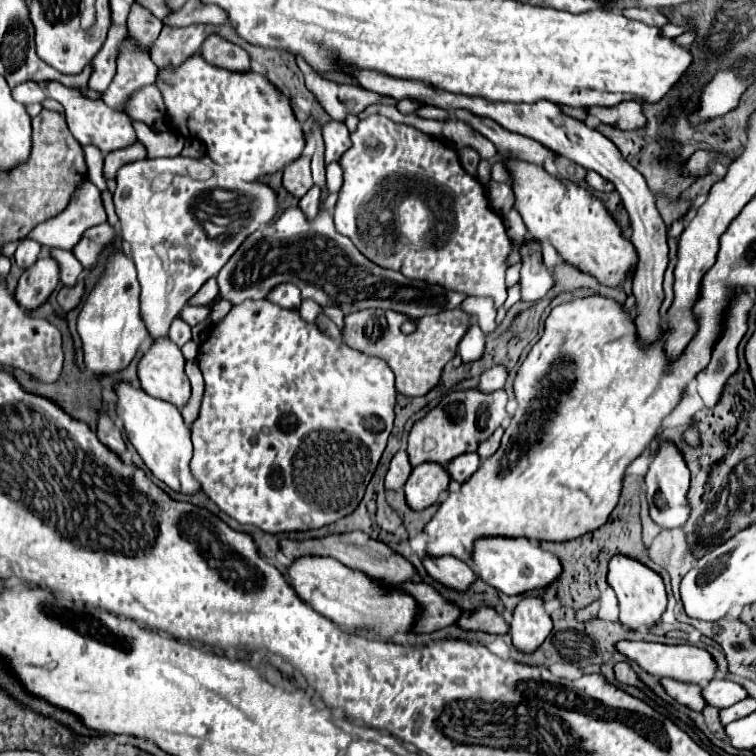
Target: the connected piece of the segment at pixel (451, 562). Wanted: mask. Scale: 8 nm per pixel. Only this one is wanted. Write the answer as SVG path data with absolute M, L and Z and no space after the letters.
M425 555L423 567L427 569L427 573L433 579L437 579L439 583L443 583L447 587L459 589L459 591L465 591L469 587L469 583L475 579L473 569L467 563L463 563L451 555L441 555L439 559L431 559L429 555Z

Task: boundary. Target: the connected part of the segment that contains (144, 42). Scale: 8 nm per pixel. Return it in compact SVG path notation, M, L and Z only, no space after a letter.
M133 4L127 17L127 26L134 44L149 51L151 43L155 43L155 39L159 37L163 23L147 9Z

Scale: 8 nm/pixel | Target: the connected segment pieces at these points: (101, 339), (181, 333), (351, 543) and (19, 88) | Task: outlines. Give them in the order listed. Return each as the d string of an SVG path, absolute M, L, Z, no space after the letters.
M111 249L101 277L85 297L83 309L77 317L77 333L83 341L85 365L95 375L125 369L143 341L149 339L143 317L139 315L139 305L139 283L133 261L121 249Z
M175 317L173 323L171 323L171 329L169 329L169 337L171 341L175 341L179 347L183 347L193 335L191 335L191 327L187 323L183 323L181 317Z
M351 531L351 533L335 533L335 535L327 535L321 539L281 539L279 541L279 549L283 551L283 555L289 561L295 561L297 557L303 555L319 555L319 557L333 557L337 561L341 561L343 565L363 571L373 579L383 579L387 583L419 583L421 575L417 573L417 569L397 551L393 551L389 545L385 545L383 541L375 541L371 539L367 533L363 531Z
M25 81L25 83L19 83L13 87L13 99L23 105L31 105L31 103L43 103L47 99L47 95L41 89L41 85L37 85L33 81Z

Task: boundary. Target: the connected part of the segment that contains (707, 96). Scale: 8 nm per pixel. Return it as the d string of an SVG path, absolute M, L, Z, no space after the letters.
M735 67L721 69L711 83L701 93L701 107L693 113L693 123L703 123L707 119L725 115L727 111L735 109L739 103L741 93L745 91L747 81L737 77Z

